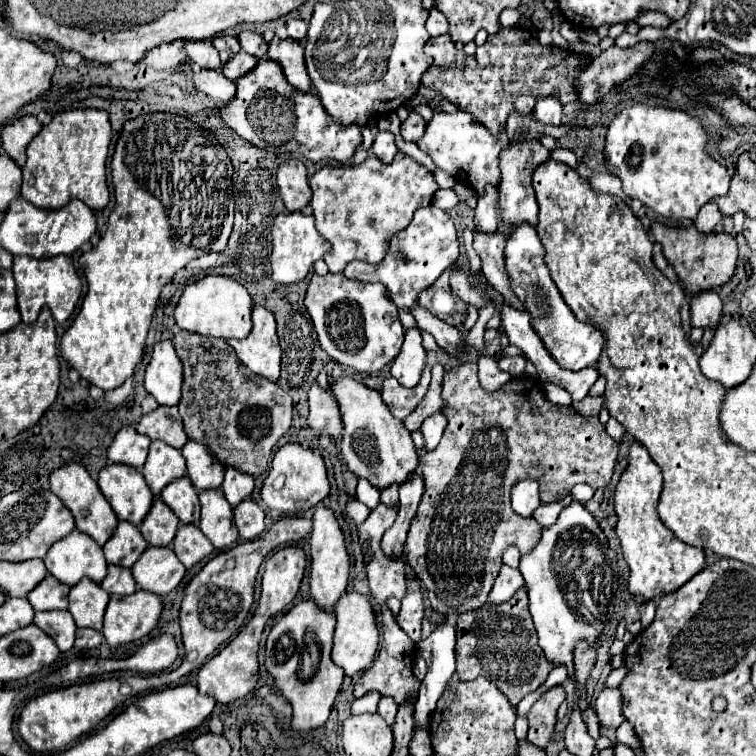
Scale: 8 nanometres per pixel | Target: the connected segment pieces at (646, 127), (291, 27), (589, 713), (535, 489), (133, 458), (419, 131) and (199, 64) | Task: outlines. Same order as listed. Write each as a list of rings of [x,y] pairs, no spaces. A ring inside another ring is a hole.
[[[633,103],[609,125],[605,141],[605,167],[623,183],[629,199],[639,199],[657,215],[693,221],[699,209],[711,199],[729,191],[729,171],[705,151],[707,135],[701,121],[677,111]]]
[[[289,19],[287,21],[287,35],[293,41],[303,41],[307,35],[307,23],[301,19]]]
[[[585,709],[581,715],[583,715],[583,721],[585,721],[585,725],[587,725],[589,735],[591,735],[593,739],[599,739],[599,735],[601,735],[601,725],[599,725],[599,719],[597,719],[595,711],[593,711],[593,709]]]
[[[535,479],[519,481],[511,491],[511,505],[513,511],[521,517],[531,517],[535,507],[539,507],[539,483]]]
[[[123,427],[115,435],[113,443],[109,445],[107,457],[111,463],[123,463],[123,465],[141,469],[147,459],[149,443],[151,443],[151,439],[137,433],[135,427]]]
[[[411,111],[409,117],[401,123],[401,137],[405,141],[419,141],[423,133],[425,133],[425,121],[415,111]]]
[[[187,41],[185,51],[197,69],[219,69],[219,53],[209,41]]]

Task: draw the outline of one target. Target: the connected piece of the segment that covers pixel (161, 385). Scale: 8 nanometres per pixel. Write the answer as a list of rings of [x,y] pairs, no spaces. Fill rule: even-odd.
[[[171,341],[155,343],[145,371],[145,389],[159,405],[177,405],[181,397],[183,367]]]

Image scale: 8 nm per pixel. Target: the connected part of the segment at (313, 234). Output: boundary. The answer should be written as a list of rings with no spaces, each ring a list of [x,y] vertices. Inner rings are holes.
[[[297,211],[297,213],[279,213],[273,221],[273,251],[271,251],[271,267],[273,267],[273,281],[291,285],[303,281],[309,271],[313,269],[315,261],[321,259],[329,249],[329,241],[315,229],[315,219],[311,213]]]

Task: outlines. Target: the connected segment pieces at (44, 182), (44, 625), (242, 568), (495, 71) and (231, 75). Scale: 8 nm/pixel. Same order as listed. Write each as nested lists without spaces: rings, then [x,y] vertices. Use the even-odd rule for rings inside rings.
[[[71,109],[57,113],[49,125],[27,145],[27,163],[23,167],[21,195],[41,209],[57,209],[71,199],[81,199],[91,209],[103,209],[109,203],[105,181],[105,161],[111,143],[109,113],[101,109]]]
[[[43,611],[43,613],[35,613],[33,623],[41,631],[51,635],[51,639],[57,643],[59,651],[67,651],[67,649],[73,647],[77,627],[75,627],[75,621],[73,621],[69,611]]]
[[[283,517],[279,521],[273,523],[273,527],[253,539],[253,541],[245,541],[239,543],[235,547],[231,547],[229,551],[219,553],[217,557],[213,557],[187,585],[185,589],[185,599],[181,605],[181,633],[183,633],[183,645],[187,649],[183,663],[165,675],[151,675],[151,677],[133,677],[129,679],[129,683],[135,683],[135,693],[143,693],[143,691],[153,691],[165,685],[175,683],[179,677],[191,673],[193,669],[199,669],[223,643],[231,641],[239,629],[243,627],[251,603],[253,603],[253,589],[255,589],[255,577],[257,571],[261,567],[261,561],[265,559],[267,553],[271,553],[275,547],[279,545],[287,545],[287,543],[297,543],[301,539],[305,539],[311,533],[311,519],[307,517]]]
[[[509,27],[491,35],[483,47],[477,47],[477,57],[458,51],[448,34],[430,38],[424,52],[433,59],[433,65],[427,69],[421,83],[439,91],[447,101],[457,105],[459,111],[475,115],[493,135],[505,129],[511,111],[521,115],[533,113],[539,97],[555,97],[563,105],[575,101],[577,93],[573,81],[591,61],[587,55],[573,53],[573,65],[569,65],[569,51],[559,49],[557,55],[553,47],[541,45],[531,31],[523,27]]]
[[[241,51],[241,53],[237,53],[231,61],[227,61],[227,63],[223,65],[223,75],[225,75],[227,79],[231,79],[231,81],[237,81],[239,77],[247,75],[247,71],[255,69],[257,63],[259,63],[259,59],[255,59],[253,55],[247,55],[245,51]]]

